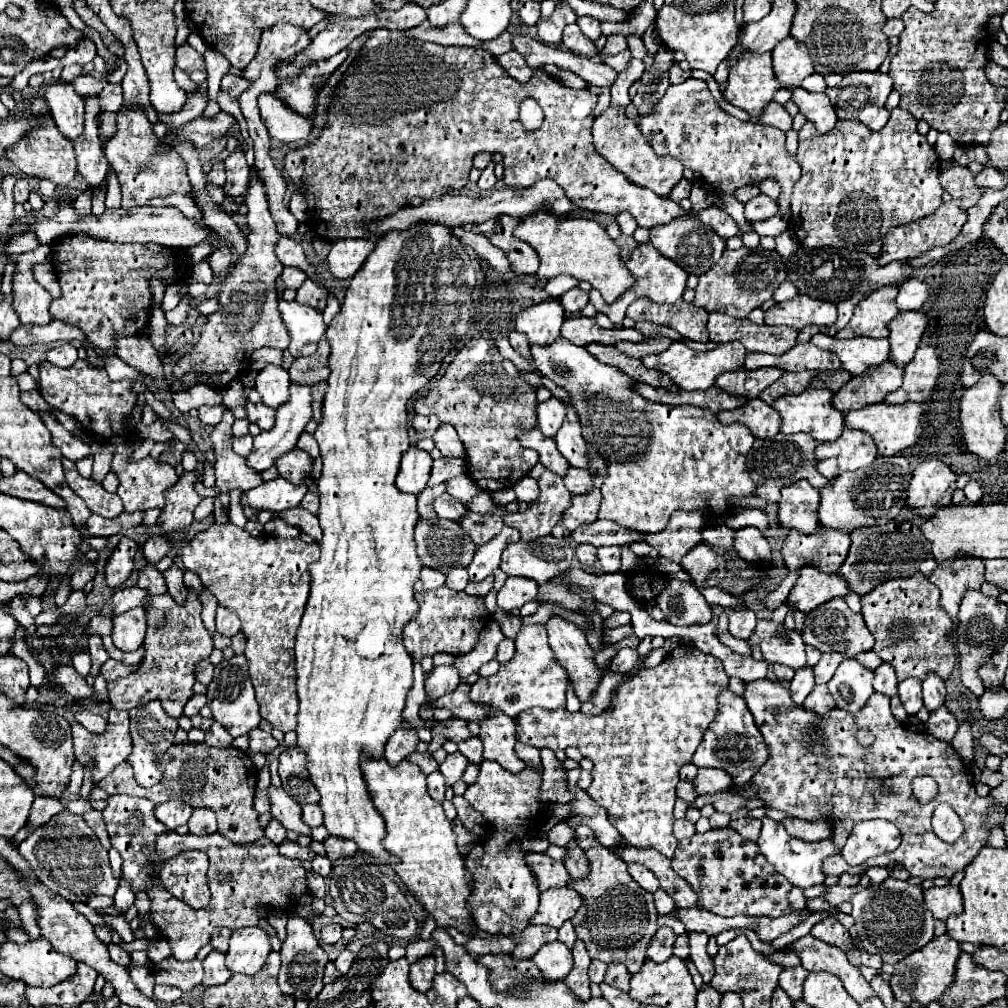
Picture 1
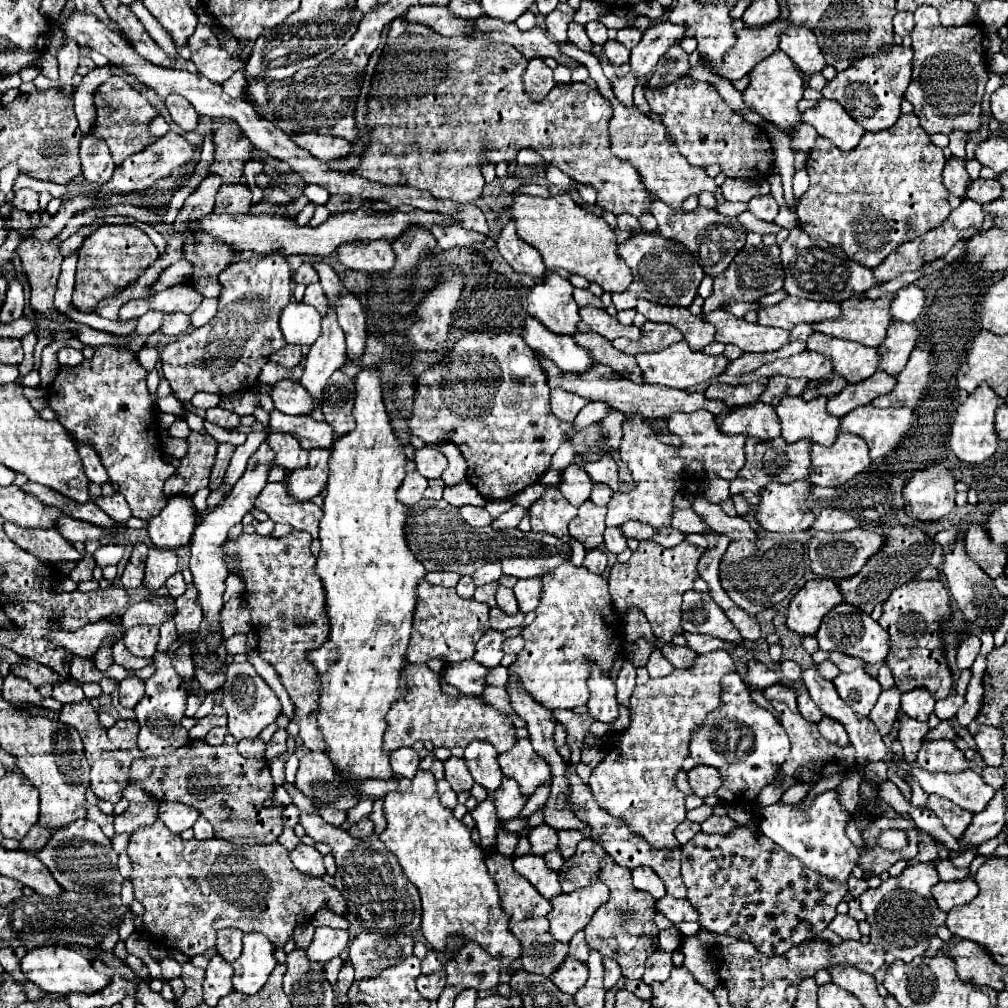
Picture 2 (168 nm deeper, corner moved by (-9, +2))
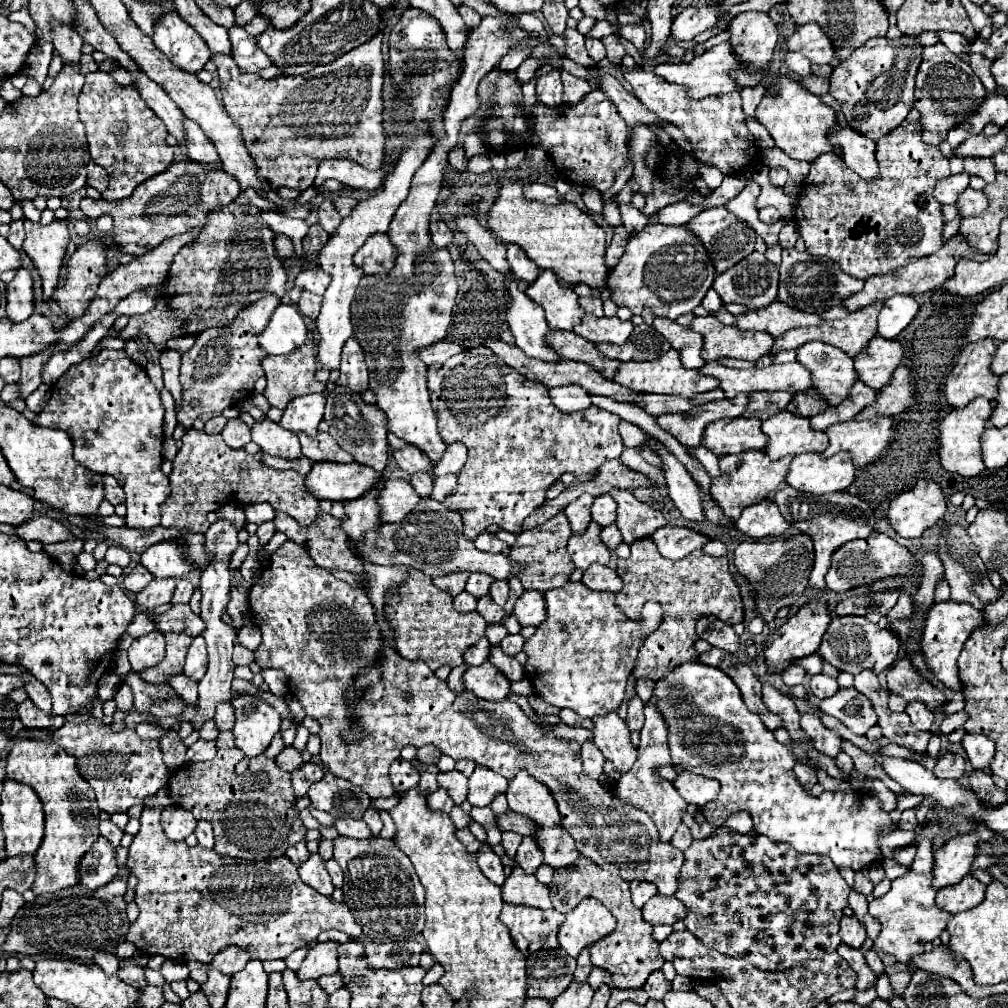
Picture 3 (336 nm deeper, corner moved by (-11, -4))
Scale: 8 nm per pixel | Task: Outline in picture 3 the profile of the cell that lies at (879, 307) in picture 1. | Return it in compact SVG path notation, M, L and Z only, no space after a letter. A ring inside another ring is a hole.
M872 303L868 307L854 311L854 313L848 313L844 307L832 307L820 315L824 319L822 325L818 325L818 327L796 327L796 329L784 333L780 339L774 339L770 353L778 353L784 349L798 349L800 345L810 343L810 341L822 341L822 343L828 343L834 347L842 347L842 351L846 355L856 357L868 345L868 341L876 335L876 317L880 313L880 307L882 307L882 303Z

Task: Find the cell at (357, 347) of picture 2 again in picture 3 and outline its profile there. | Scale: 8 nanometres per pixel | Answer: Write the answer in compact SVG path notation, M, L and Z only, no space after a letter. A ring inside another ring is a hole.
M350 337L342 349L342 365L338 385L348 387L354 393L364 393L368 389L368 369L364 363L364 353L360 343Z

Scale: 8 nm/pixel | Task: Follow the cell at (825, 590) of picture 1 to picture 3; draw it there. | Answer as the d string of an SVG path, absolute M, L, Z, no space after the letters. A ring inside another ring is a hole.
M812 601L812 603L804 605L796 615L788 617L780 629L776 629L774 633L770 633L766 637L764 659L768 665L768 673L782 673L796 659L802 659L802 657L816 653L828 625L830 625L830 613L828 613L828 607L824 601Z

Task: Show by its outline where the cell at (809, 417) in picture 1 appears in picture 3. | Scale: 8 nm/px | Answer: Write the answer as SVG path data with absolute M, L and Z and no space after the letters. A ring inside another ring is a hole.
M780 411L762 423L762 431L768 437L764 453L776 461L786 455L822 453L828 447L828 435L814 431L808 425L808 417L796 417L788 411Z

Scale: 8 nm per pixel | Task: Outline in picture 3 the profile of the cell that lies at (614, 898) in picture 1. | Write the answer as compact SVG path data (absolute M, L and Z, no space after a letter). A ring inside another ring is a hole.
M580 855L576 859L576 863L554 871L554 879L548 885L548 889L550 889L552 905L560 913L566 914L572 911L586 897L596 897L614 915L618 925L612 931L612 935L604 937L602 941L598 941L596 945L590 947L592 965L600 967L600 969L606 969L612 975L614 987L618 987L618 989L638 989L646 983L646 979L652 971L662 969L666 959L660 955L658 943L652 939L652 925L648 925L642 919L642 911L636 909L630 901L628 881L612 877L608 871L604 871L602 867L594 865L590 859L584 859Z

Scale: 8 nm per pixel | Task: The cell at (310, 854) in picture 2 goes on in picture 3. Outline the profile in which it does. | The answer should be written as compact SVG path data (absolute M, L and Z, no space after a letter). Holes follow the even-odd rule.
M318 853L316 855L310 855L310 859L306 863L302 863L300 877L302 877L304 883L308 883L310 887L314 887L320 895L332 899L334 885L332 885L332 879L330 879L328 871L326 871L324 859Z

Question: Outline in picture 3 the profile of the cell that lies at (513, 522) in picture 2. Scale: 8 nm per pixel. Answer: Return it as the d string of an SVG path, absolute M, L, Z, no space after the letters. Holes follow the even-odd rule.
M618 459L608 461L596 473L574 477L574 481L556 499L546 501L540 509L536 509L524 521L524 527L522 529L526 531L526 529L532 529L532 527L536 527L540 523L546 523L548 519L552 519L552 515L562 513L564 507L568 507L568 503L576 501L582 493L590 493L594 497L600 497L600 495L606 495L612 489L632 491L632 489L638 489L638 487L656 489L658 485L652 479L648 479L646 475L642 475L642 473L638 473L638 471L622 465L622 461L618 461Z

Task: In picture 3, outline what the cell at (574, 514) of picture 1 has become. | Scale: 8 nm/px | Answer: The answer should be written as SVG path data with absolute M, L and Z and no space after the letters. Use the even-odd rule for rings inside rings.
M590 523L584 535L572 535L568 541L568 557L576 565L576 569L586 571L592 563L608 565L610 553L606 545L600 541L600 525Z

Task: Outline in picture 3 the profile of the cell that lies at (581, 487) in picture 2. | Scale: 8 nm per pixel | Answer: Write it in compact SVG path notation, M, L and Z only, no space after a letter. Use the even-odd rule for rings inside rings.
M584 493L574 503L570 503L566 507L564 513L566 513L566 517L568 517L570 525L572 525L572 533L580 535L580 533L584 533L588 529L588 523L592 521L592 517L590 517L590 505L592 505L592 501L594 501L594 497L588 495L588 493Z

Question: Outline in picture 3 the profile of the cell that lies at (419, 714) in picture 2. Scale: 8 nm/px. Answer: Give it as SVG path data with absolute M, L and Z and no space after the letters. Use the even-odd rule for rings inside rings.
M286 541L272 553L270 565L262 569L248 599L254 623L262 631L262 643L254 651L256 663L262 669L282 669L292 683L288 685L290 693L306 709L306 715L312 715L320 723L320 759L330 773L358 785L372 799L390 797L396 791L388 779L388 769L400 759L400 751L406 745L434 745L454 761L472 759L508 781L518 771L528 771L528 775L544 783L554 795L562 825L584 857L592 859L598 867L630 865L632 881L654 883L660 895L676 893L678 873L684 863L682 851L670 843L660 843L658 829L644 811L620 803L598 781L584 775L580 745L576 741L566 741L550 729L536 725L516 703L508 699L488 703L476 699L468 689L454 693L432 669L408 663L398 651L386 647L384 679L364 691L364 699L356 703L356 711L348 711L344 691L352 687L352 679L364 667L372 667L372 659L376 659L376 651L380 651L384 639L380 639L376 611L372 611L364 589L352 587L320 569L304 547ZM352 715L364 727L360 743L344 743L344 731L348 731Z

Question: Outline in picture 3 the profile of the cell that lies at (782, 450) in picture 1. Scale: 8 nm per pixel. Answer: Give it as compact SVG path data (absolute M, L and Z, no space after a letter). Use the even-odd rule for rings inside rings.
M742 451L740 455L724 455L720 457L722 475L718 479L712 479L710 495L716 501L716 505L724 511L724 515L736 521L744 507L764 501L780 483L784 483L790 461L792 457L770 461L768 455L764 455L764 451Z

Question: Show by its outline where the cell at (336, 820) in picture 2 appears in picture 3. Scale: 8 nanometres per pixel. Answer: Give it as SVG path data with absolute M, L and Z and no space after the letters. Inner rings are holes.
M338 819L336 821L336 829L340 835L344 837L352 837L352 839L370 839L374 837L372 831L368 831L368 825L362 819Z

